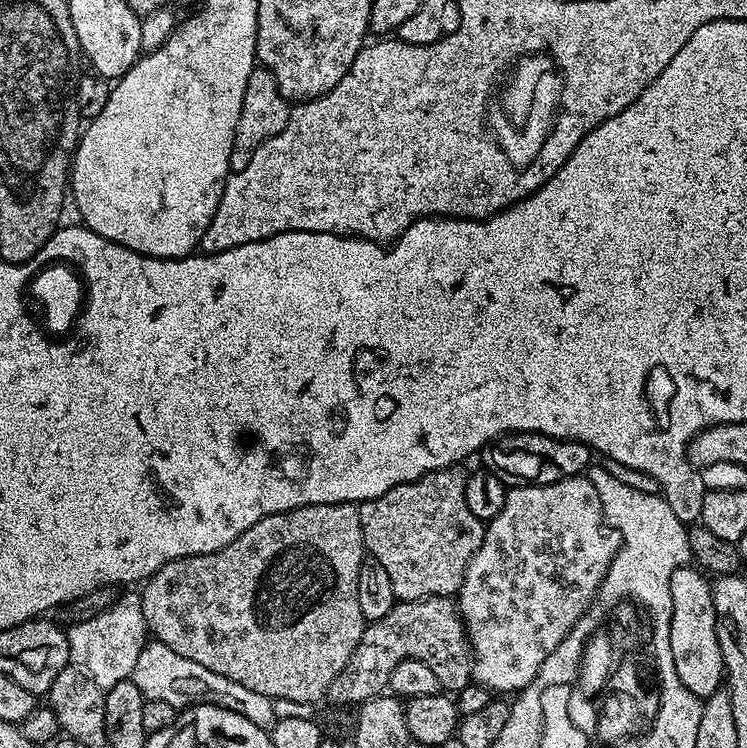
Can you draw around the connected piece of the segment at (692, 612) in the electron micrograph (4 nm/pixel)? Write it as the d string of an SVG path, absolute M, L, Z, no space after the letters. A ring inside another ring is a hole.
M681 566L670 574L670 650L674 653L674 670L678 670L678 678L682 678L682 686L690 690L690 694L707 698L722 688L726 680L722 650L718 646L718 630L714 614L714 598L709 577L699 567Z

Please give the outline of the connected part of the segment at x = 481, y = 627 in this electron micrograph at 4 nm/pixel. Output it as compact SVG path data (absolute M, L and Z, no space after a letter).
M587 475L571 476L553 484L521 484L509 487L506 494L506 506L502 506L502 510L498 510L498 514L493 520L487 521L482 546L476 551L474 558L470 558L470 562L466 566L464 581L458 593L460 619L464 622L464 631L472 646L472 674L475 683L492 689L496 694L508 694L504 692L515 694L520 689L527 688L529 684L535 684L542 662L546 662L546 658L550 658L550 654L554 654L554 646L558 646L558 642L562 642L562 638L566 638L566 634L570 634L571 627L587 610L591 600L595 598L597 588L604 581L604 575L610 562L616 557L619 549L620 536L614 528L605 524L598 490L594 490Z

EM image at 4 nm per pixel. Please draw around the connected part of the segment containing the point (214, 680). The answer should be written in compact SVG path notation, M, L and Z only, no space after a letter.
M149 639L142 654L138 654L138 663L132 671L131 680L142 690L145 700L170 702L177 710L183 710L193 704L217 704L223 708L242 714L242 718L250 718L254 726L270 730L277 722L275 703L266 694L254 694L254 690L246 690L246 686L238 686L238 682L230 682L230 678L222 678L222 674L214 674L214 670L206 670L206 666L198 666L198 662L190 662L190 658L182 658L182 654L174 654L170 646L161 640Z

